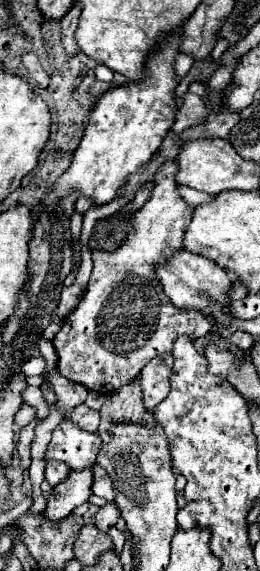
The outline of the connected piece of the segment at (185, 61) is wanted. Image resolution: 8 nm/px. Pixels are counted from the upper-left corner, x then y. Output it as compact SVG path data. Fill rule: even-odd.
M184 54L176 56L176 74L178 74L178 78L184 78L188 74L188 70L192 68L192 64L194 64L192 56L184 56Z

